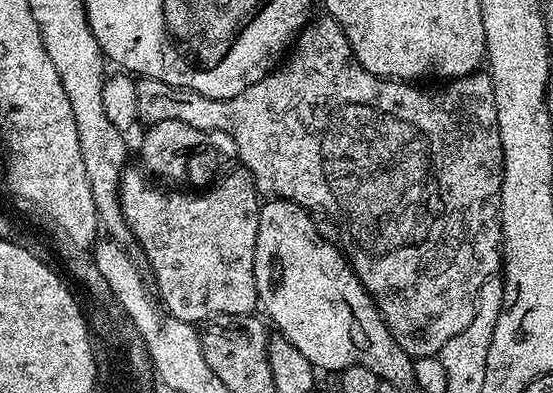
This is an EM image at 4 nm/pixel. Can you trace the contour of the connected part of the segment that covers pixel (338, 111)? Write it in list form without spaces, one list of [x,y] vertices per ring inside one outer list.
[[[330,16],[312,17],[299,31],[290,47],[289,53],[278,63],[276,69],[266,74],[257,84],[249,84],[245,92],[237,92],[232,98],[210,98],[201,96],[189,88],[170,86],[161,80],[140,77],[136,81],[137,112],[139,122],[152,126],[165,120],[181,120],[198,130],[214,132],[220,130],[231,137],[235,150],[239,153],[242,169],[251,174],[256,190],[264,199],[284,198],[308,208],[323,210],[339,226],[339,242],[348,262],[355,269],[355,275],[373,299],[379,314],[385,320],[393,340],[412,359],[434,358],[442,355],[445,344],[453,340],[469,324],[475,315],[481,284],[496,277],[503,265],[503,223],[499,220],[498,205],[483,206],[498,195],[503,183],[503,149],[501,132],[497,120],[497,100],[495,85],[491,83],[490,73],[476,72],[466,74],[464,78],[452,78],[446,83],[443,94],[430,94],[427,90],[418,90],[418,85],[407,80],[382,78],[369,72],[355,59],[353,48],[337,20]]]

